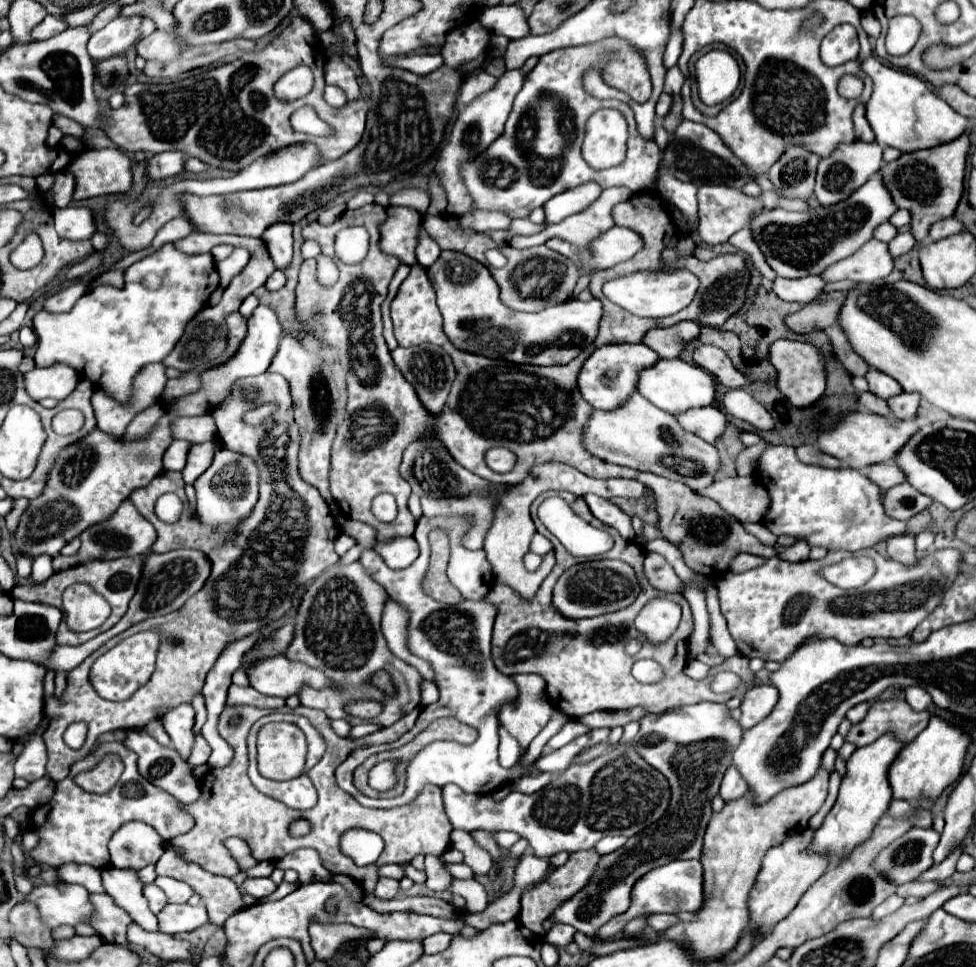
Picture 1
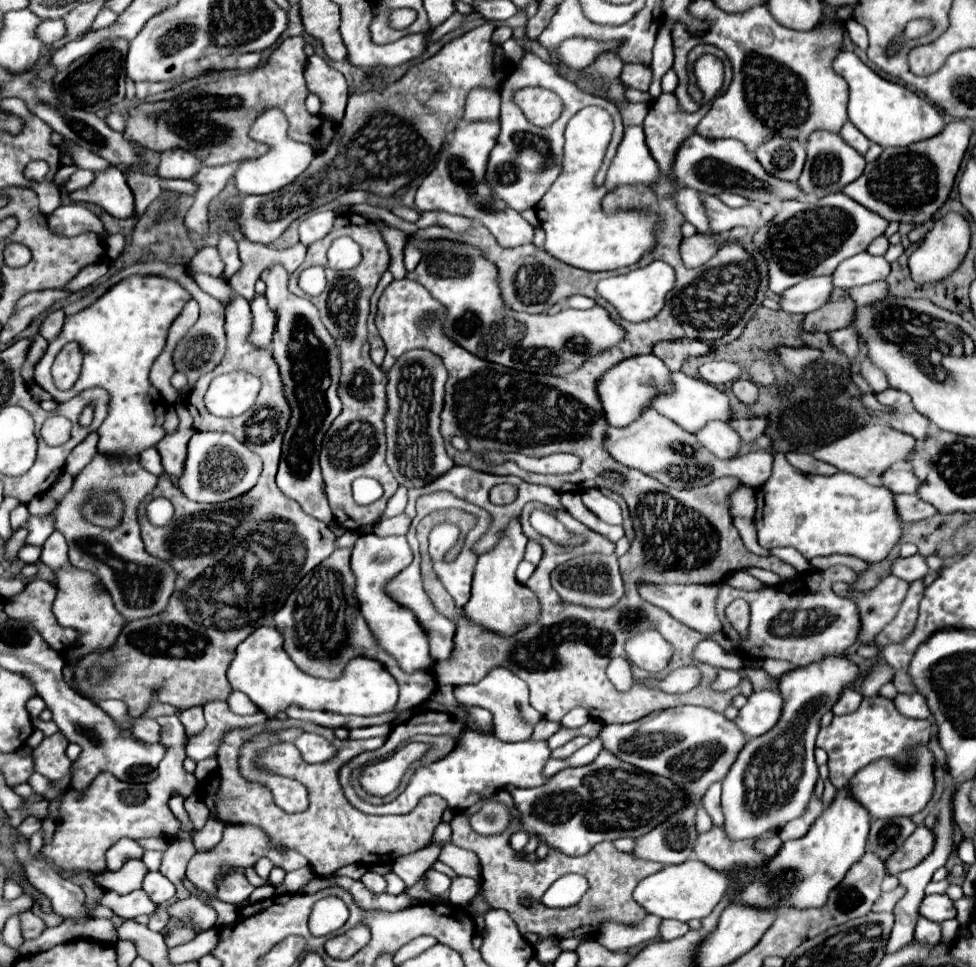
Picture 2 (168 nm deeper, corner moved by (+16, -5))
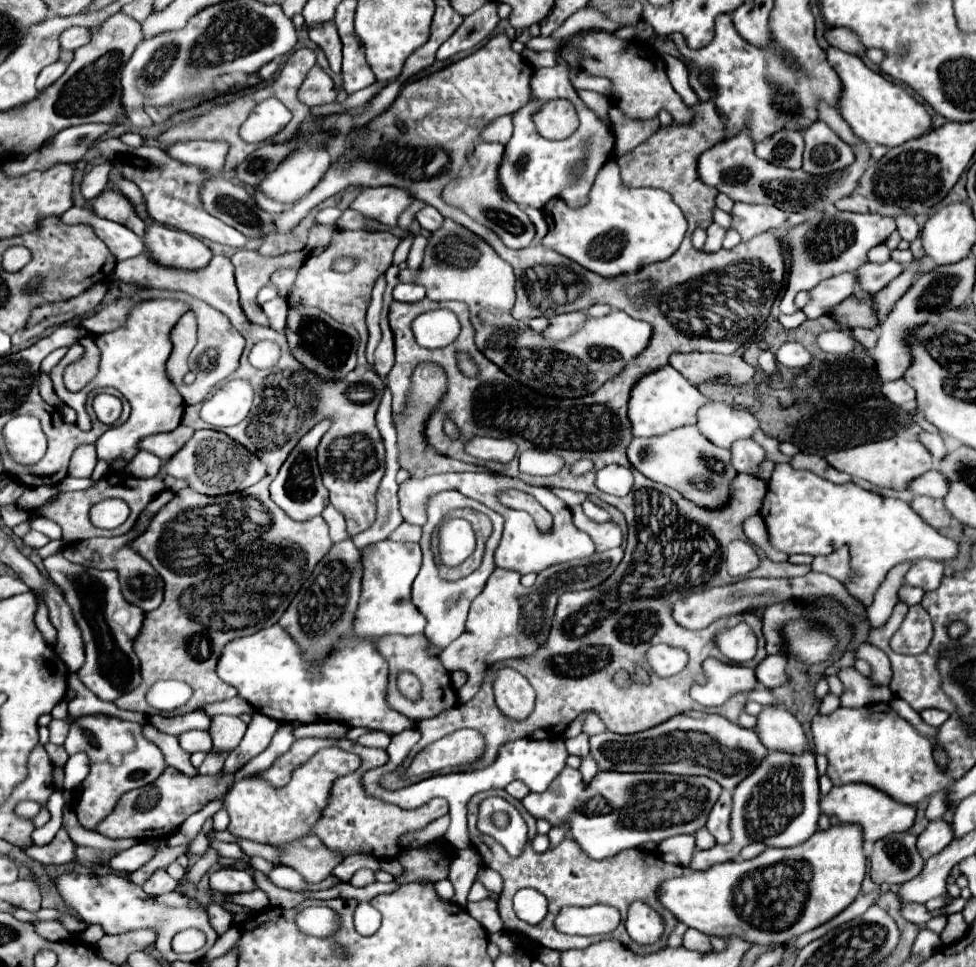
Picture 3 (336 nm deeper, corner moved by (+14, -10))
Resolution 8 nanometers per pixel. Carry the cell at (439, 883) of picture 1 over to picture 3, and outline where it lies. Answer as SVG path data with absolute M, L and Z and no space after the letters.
M442 879L442 881L436 881L436 883L434 883L434 889L436 889L438 897L442 897L442 899L446 899L446 901L450 901L450 897L454 895L454 889L452 889L452 883L450 883L448 879Z

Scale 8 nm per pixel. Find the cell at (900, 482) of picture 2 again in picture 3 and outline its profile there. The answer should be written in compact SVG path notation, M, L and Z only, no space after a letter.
M928 471L928 473L916 477L914 481L908 483L908 489L914 495L928 495L928 497L934 497L934 499L944 497L946 495L946 487L948 487L948 481L938 471Z

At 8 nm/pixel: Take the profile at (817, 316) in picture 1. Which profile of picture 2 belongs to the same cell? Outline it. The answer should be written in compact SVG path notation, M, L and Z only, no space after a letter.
M834 288L830 302L826 302L822 308L814 310L804 320L804 330L808 332L834 332L846 326L852 326L852 320L856 318L856 304L850 298L848 290Z

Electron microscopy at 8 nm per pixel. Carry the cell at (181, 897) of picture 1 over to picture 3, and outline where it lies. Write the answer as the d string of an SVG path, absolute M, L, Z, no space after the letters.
M160 869L158 873L154 873L154 877L150 877L150 879L146 881L146 885L144 885L142 889L144 889L146 895L158 897L158 895L164 895L164 893L174 891L176 885L178 885L178 883L176 883L164 869Z

